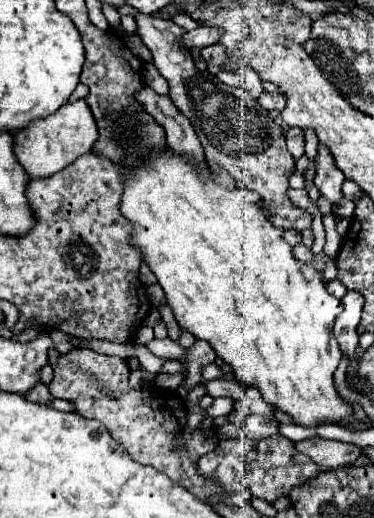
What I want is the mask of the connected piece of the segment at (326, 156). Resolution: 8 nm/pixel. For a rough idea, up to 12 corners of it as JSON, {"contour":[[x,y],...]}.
{"contour":[[320,145],[314,185],[336,205],[342,199],[344,175],[334,167],[330,151]]}

